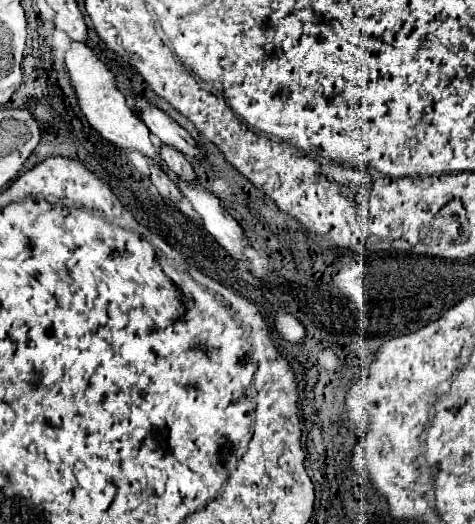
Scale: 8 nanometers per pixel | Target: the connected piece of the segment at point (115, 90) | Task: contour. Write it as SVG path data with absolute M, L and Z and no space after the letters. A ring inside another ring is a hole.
M70 42L70 50L64 56L64 64L70 76L70 84L76 90L78 96L78 104L84 112L84 116L88 118L90 126L108 142L112 142L114 146L122 148L124 152L140 152L142 156L150 158L154 164L162 166L164 172L170 172L164 164L162 158L158 156L152 140L150 140L150 130L146 128L146 124L128 108L124 94L120 92L118 84L116 84L116 76L114 72L100 62L100 58L96 56L96 52L86 44L86 42Z

